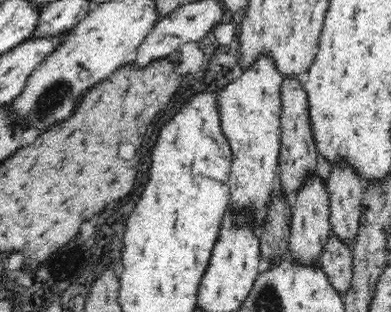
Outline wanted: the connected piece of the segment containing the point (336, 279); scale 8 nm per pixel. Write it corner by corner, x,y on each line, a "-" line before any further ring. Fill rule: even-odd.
331,234
320,262
323,274
335,292
341,296
347,293
351,286
353,269
351,249

